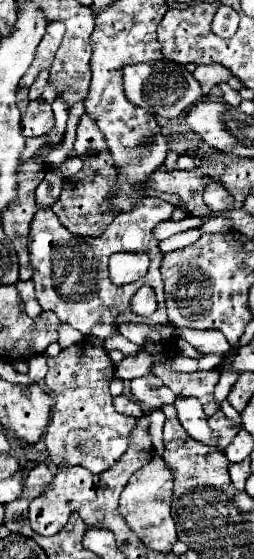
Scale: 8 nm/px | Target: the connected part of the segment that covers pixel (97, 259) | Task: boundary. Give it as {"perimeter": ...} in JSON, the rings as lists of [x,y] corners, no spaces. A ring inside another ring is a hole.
{"perimeter":[[[144,197],[134,213],[122,213],[116,217],[112,225],[102,233],[102,237],[74,237],[66,227],[60,225],[58,217],[50,207],[40,207],[30,223],[30,261],[34,267],[34,285],[36,297],[42,309],[54,311],[62,323],[78,329],[82,335],[90,335],[92,327],[98,323],[108,325],[122,325],[122,323],[168,323],[168,313],[164,305],[164,291],[162,291],[162,277],[160,277],[160,261],[164,253],[158,249],[158,241],[152,237],[152,229],[156,223],[170,219],[174,205],[156,199]],[[76,239],[76,243],[72,243]],[[116,251],[144,251],[150,255],[152,261],[152,277],[150,287],[156,293],[158,309],[150,319],[138,317],[130,311],[130,297],[138,287],[126,285],[116,287],[108,279],[108,257]]]}

